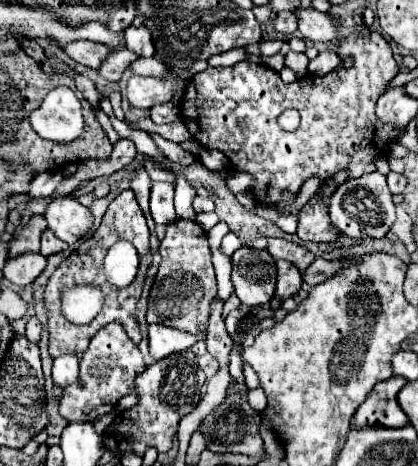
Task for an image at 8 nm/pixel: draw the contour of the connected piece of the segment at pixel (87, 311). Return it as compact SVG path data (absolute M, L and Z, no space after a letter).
M96 285L64 287L60 293L62 315L72 325L88 325L104 305L104 293Z

